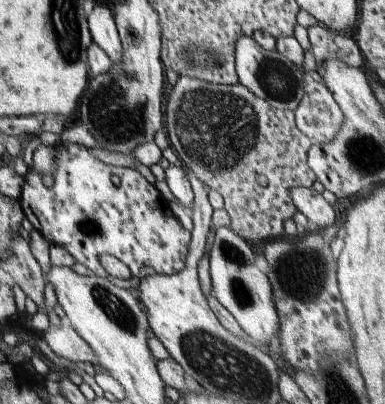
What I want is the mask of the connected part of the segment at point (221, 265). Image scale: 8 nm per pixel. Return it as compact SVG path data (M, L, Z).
M220 227L216 229L214 244L210 250L210 274L213 284L213 296L218 302L236 318L243 331L254 341L266 345L276 346L276 336L279 331L279 316L275 302L273 301L273 290L268 275L264 273L254 261L254 246L236 234L231 227Z

